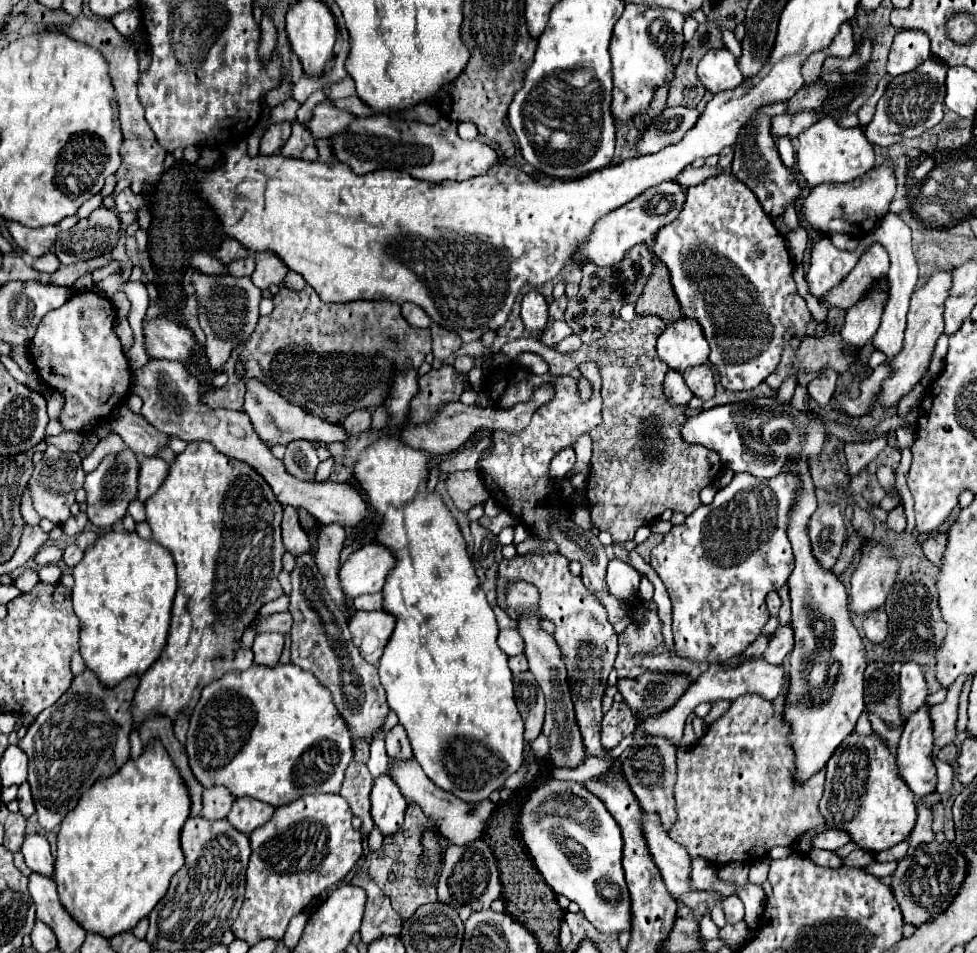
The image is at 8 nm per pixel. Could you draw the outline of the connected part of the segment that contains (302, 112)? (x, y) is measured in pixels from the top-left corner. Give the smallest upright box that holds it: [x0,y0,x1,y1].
[296,90,328,122]

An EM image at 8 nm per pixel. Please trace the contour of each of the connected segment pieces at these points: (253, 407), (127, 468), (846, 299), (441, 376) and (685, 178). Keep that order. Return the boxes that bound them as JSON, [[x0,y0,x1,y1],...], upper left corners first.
[[244,378,350,446],[86,450,138,528],[824,242,889,310],[410,366,464,422],[676,166,724,188]]

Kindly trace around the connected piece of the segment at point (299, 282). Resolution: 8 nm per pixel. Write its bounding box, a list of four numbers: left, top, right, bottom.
[284,270,306,290]

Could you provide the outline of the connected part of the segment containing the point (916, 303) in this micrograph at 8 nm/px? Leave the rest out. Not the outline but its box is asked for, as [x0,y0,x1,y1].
[880,268,952,408]

